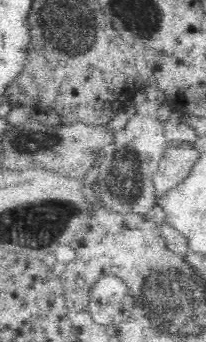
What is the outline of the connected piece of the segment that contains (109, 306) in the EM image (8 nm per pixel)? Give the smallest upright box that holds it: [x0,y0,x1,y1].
[90,275,133,326]

